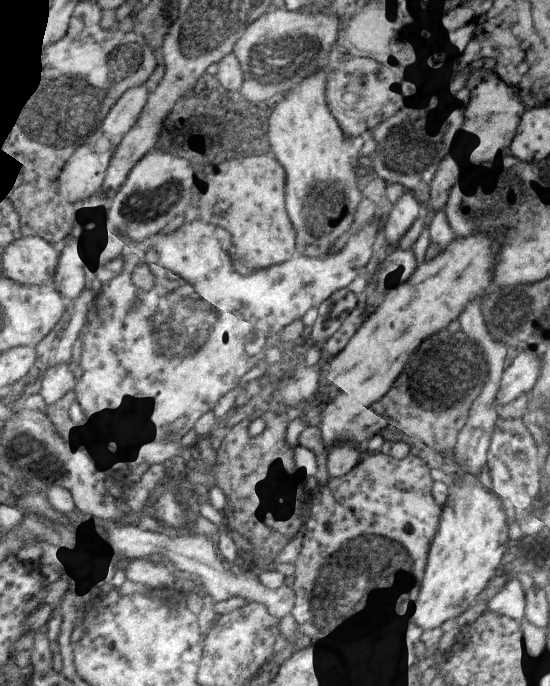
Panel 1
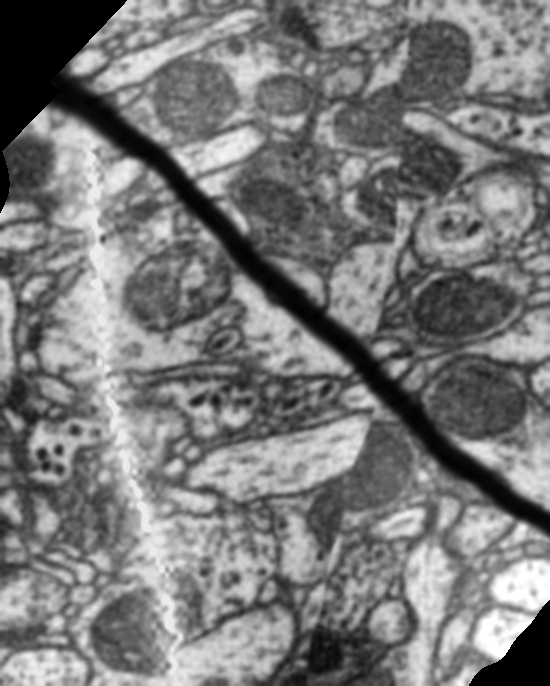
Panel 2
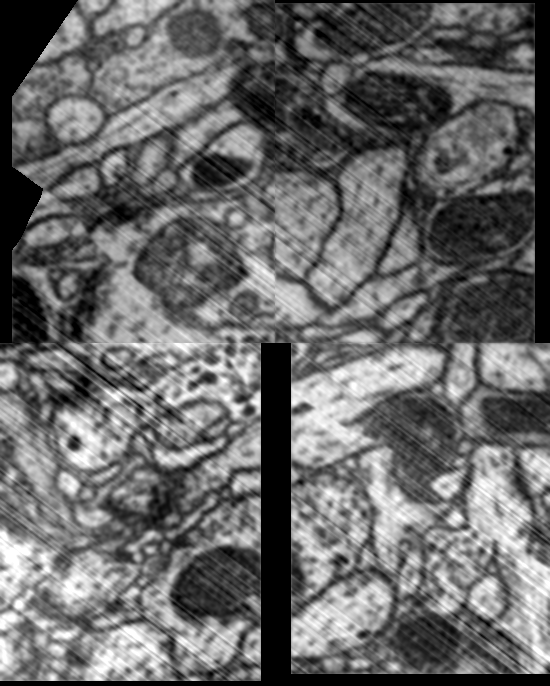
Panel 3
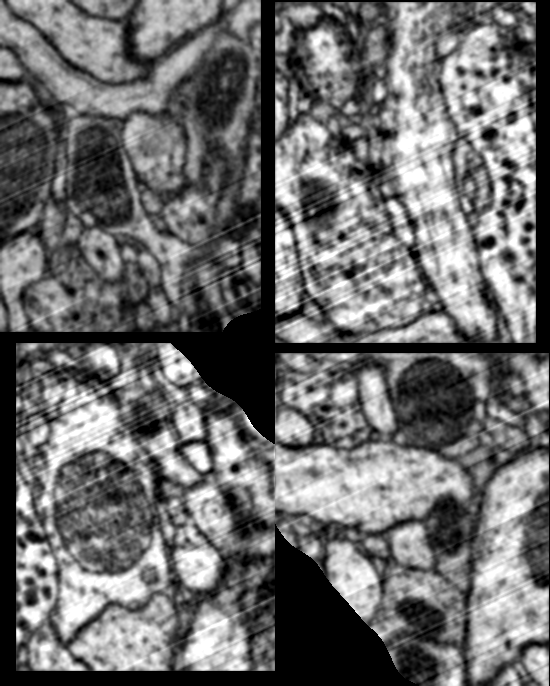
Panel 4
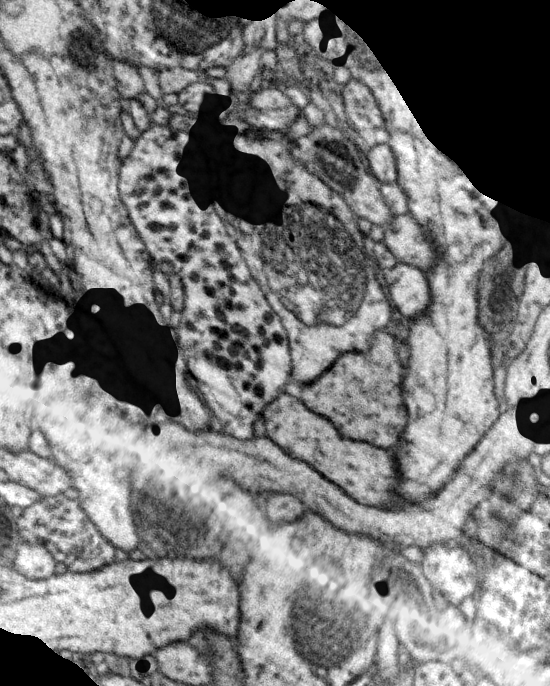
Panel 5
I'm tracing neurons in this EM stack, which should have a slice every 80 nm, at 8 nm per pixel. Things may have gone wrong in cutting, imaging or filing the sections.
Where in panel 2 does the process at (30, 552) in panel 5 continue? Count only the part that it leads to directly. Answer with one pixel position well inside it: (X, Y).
(389, 622)

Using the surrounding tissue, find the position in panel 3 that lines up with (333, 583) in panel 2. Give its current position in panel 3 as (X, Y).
(433, 571)

